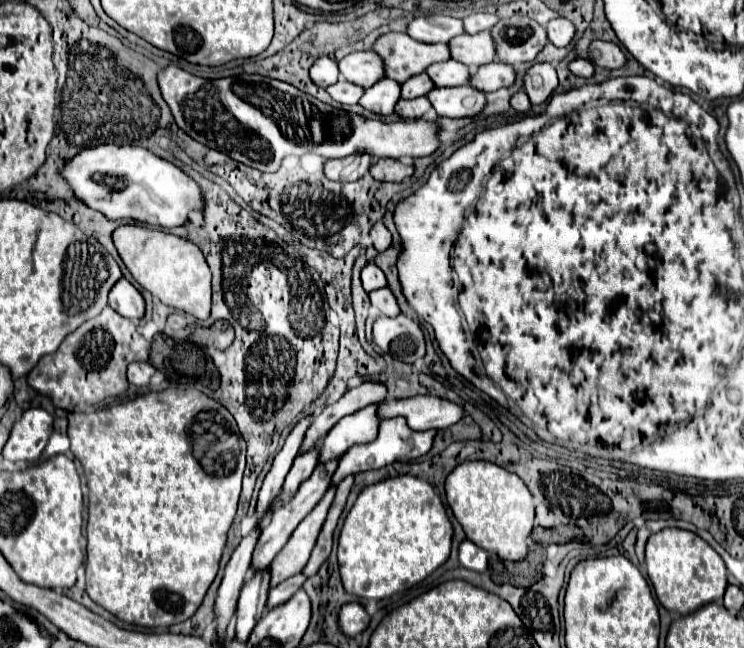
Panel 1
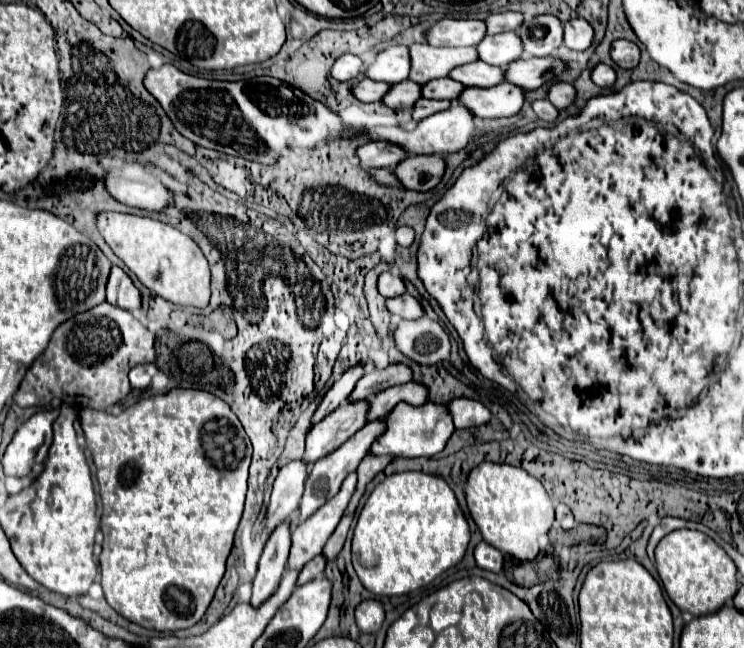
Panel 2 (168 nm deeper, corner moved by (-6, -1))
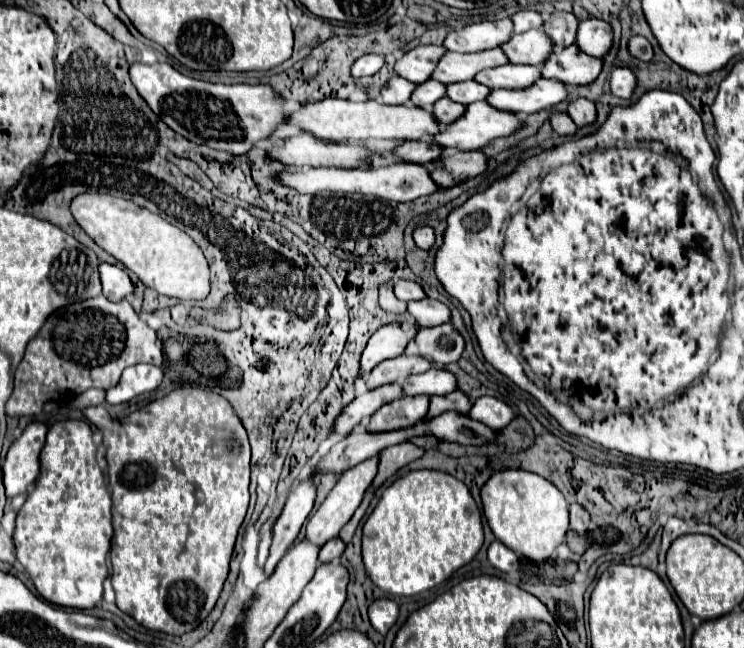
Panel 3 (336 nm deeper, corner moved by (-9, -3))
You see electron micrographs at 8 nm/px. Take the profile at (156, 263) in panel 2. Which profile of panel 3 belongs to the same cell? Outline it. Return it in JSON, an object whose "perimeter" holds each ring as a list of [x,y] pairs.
{"perimeter":[[[95,193],[75,197],[75,201],[71,201],[71,213],[99,247],[119,259],[149,289],[189,301],[203,301],[209,295],[209,267],[203,251],[185,231],[167,223],[163,217],[131,201]]]}

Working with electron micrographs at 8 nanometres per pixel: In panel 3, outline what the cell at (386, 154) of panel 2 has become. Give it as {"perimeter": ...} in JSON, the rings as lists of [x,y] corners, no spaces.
{"perimeter":[[[403,141],[401,145],[397,145],[393,149],[393,155],[407,161],[407,163],[421,163],[427,165],[431,161],[435,161],[435,157],[439,157],[441,149],[435,143],[427,143],[427,141]]]}

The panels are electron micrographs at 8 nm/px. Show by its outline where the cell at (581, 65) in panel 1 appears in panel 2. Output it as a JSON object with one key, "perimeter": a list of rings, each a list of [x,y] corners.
{"perimeter":[[[596,65],[596,69],[592,71],[592,81],[598,87],[612,87],[616,83],[616,71],[610,65]]]}

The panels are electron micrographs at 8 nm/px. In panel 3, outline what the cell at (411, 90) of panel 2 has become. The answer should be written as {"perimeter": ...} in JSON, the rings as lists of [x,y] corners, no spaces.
{"perimeter":[[[429,79],[421,85],[415,87],[415,91],[411,93],[411,99],[409,103],[415,105],[415,107],[421,107],[421,109],[429,109],[431,111],[431,105],[441,99],[445,95],[445,85],[435,81],[435,79]]]}

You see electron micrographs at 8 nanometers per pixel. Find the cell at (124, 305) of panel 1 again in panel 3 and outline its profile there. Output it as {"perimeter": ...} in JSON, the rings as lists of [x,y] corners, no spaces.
{"perimeter":[[[101,263],[99,271],[101,271],[103,295],[109,301],[123,301],[123,299],[133,297],[133,291],[135,291],[133,283],[123,269],[119,269],[115,265],[109,265],[109,263]]]}

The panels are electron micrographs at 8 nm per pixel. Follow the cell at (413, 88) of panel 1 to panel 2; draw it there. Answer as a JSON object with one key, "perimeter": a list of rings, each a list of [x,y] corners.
{"perimeter":[[[446,77],[446,79],[434,79],[432,83],[426,83],[422,87],[422,97],[456,101],[460,97],[460,91],[464,91],[464,85]]]}

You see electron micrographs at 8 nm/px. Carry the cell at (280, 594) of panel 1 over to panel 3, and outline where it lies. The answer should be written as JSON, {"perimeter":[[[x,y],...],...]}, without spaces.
{"perimeter":[[[331,539],[331,541],[327,541],[327,543],[321,547],[321,551],[319,551],[319,559],[317,559],[317,561],[319,561],[319,563],[329,563],[329,561],[335,561],[335,559],[339,559],[339,557],[341,557],[343,549],[345,549],[343,541]]]}

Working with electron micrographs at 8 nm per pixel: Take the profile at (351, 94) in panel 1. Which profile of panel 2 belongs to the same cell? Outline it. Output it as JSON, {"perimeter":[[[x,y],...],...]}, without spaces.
{"perimeter":[[[364,77],[362,81],[358,81],[352,89],[352,93],[356,95],[356,99],[364,101],[364,103],[370,103],[370,101],[380,101],[390,89],[390,83],[378,83],[374,79],[368,79]]]}

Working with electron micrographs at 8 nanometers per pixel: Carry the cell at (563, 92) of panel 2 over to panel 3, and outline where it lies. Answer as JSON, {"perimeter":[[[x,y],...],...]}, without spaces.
{"perimeter":[[[579,97],[577,101],[571,101],[567,105],[567,113],[569,117],[575,121],[577,127],[583,127],[583,125],[589,125],[595,121],[595,103],[585,99],[585,97]]]}

